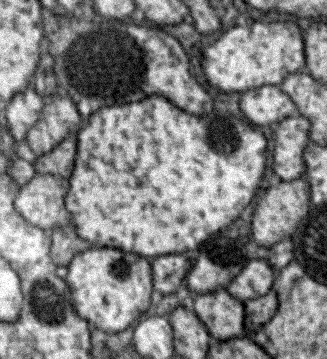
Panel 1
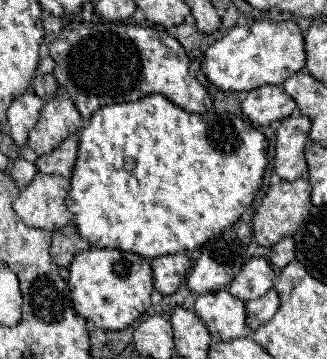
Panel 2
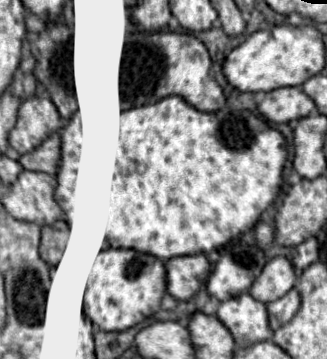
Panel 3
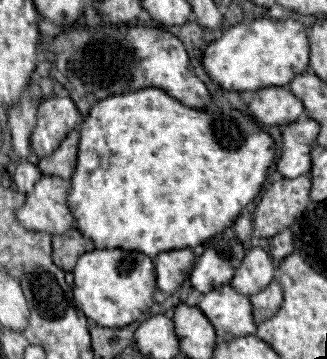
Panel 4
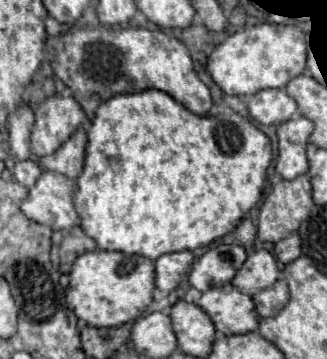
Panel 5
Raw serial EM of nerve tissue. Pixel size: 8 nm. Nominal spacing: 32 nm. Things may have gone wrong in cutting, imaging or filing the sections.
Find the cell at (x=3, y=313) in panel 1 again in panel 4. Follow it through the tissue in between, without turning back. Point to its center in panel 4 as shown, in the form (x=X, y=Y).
(x=3, y=295)

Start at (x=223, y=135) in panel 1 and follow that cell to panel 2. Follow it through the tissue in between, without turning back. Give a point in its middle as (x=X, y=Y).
(x=150, y=179)

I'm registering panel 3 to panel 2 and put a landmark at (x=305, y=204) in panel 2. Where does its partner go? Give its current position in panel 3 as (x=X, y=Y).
(x=326, y=204)

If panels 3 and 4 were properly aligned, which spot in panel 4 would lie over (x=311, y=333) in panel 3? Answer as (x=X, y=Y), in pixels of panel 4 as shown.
(x=295, y=329)

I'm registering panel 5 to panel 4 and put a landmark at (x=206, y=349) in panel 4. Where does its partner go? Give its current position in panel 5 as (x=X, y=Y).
(x=203, y=344)

